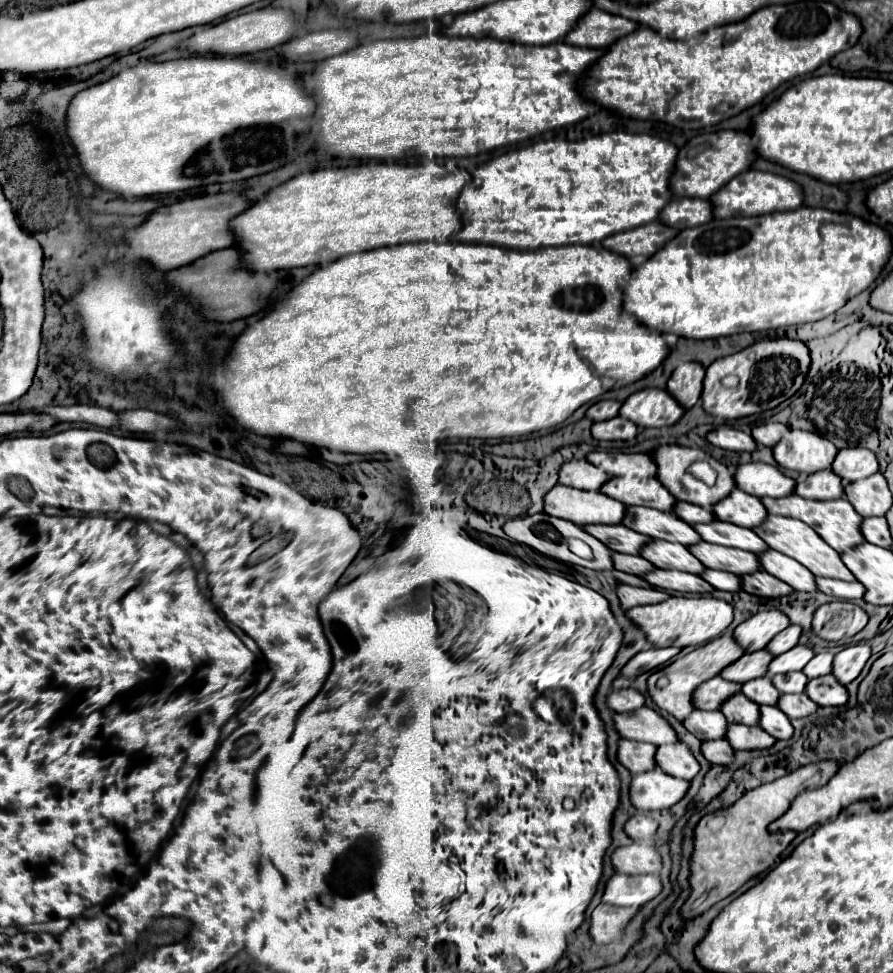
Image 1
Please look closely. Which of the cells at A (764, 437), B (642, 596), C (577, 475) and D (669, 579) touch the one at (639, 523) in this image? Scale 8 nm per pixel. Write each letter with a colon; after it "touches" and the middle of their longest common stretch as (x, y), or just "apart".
A: apart
B: apart
C: apart
D: apart

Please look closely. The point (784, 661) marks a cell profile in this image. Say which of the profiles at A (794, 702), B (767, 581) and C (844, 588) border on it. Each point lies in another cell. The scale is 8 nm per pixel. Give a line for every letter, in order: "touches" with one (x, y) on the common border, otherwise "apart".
A: apart
B: apart
C: apart

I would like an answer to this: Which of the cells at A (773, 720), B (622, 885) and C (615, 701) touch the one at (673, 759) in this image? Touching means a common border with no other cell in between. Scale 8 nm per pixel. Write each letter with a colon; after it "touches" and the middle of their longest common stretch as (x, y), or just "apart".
A: apart
B: apart
C: apart

